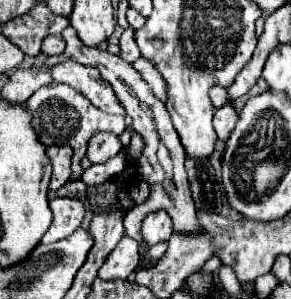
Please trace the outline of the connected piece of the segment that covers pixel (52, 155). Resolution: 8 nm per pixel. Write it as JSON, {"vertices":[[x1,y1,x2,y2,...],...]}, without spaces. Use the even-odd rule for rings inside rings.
{"vertices":[[69,145,47,147,47,155,49,155,51,165,53,165,49,189,59,189,69,181,69,177,71,177,71,153,73,153,73,149,69,149]]}

